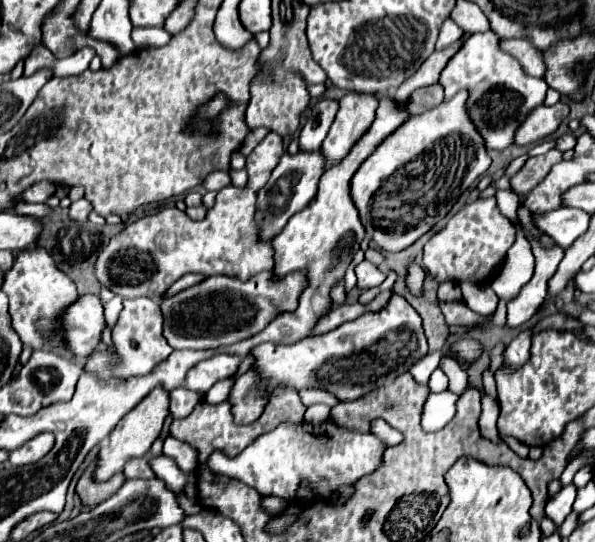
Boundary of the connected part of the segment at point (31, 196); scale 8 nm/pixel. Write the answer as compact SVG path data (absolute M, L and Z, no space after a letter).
M38 182L22 194L26 202L46 202L50 196L54 196L54 186L50 182Z

